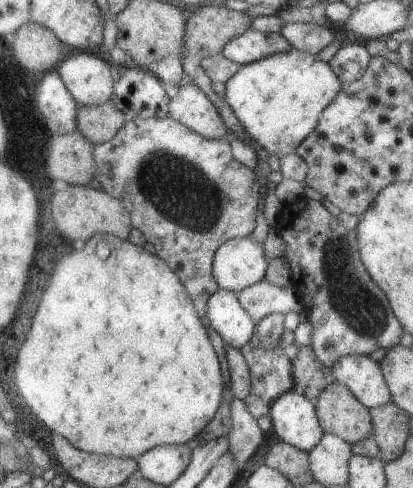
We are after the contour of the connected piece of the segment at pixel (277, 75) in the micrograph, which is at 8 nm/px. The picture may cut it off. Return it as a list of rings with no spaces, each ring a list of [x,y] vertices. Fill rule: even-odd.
[[[292,48],[291,51],[269,55],[254,63],[241,65],[237,74],[226,82],[226,101],[252,140],[267,155],[281,156],[296,152],[299,143],[317,127],[320,114],[335,100],[337,93],[341,92],[341,87],[341,79],[333,73],[327,61],[321,61],[317,54]]]

